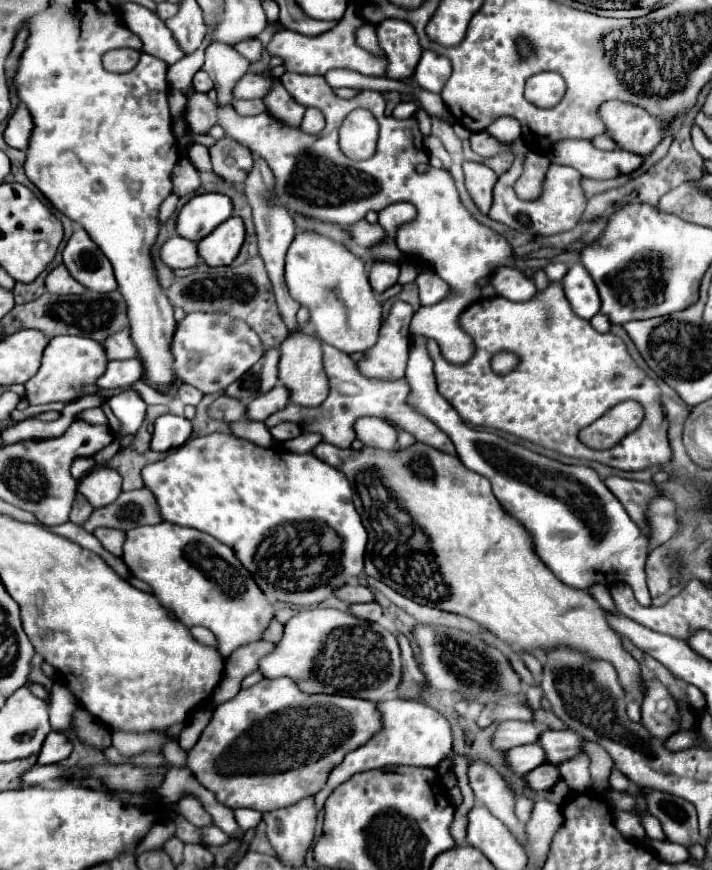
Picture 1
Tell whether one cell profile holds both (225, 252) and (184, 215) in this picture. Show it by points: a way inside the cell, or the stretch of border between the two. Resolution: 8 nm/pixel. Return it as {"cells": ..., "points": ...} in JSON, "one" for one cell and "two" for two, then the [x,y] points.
{"cells":"two","points":[[198,243],[203,238],[205,238],[205,236],[211,234],[213,230],[216,230],[223,222],[225,222],[225,220],[228,220],[232,215]]}

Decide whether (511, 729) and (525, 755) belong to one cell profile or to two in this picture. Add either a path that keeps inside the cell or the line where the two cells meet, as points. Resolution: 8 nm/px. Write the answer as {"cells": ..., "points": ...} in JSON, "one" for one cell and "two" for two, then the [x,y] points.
{"cells":"two","points":[[506,752],[507,750],[516,748],[517,746],[526,746],[538,742]]}

